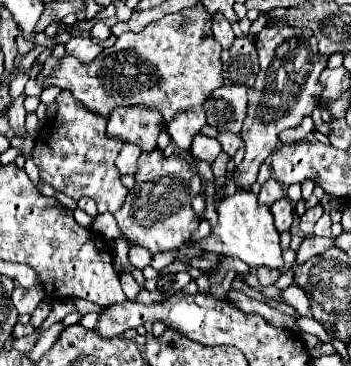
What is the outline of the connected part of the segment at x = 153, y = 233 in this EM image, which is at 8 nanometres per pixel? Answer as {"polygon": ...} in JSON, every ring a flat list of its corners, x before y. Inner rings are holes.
{"polygon":[[161,150,143,152,137,166,135,186,129,190,123,206,115,212,117,226,133,244,139,244,151,252,177,250,191,238,201,222,191,208,191,200,203,192,201,178,183,156,165,158],[173,202,175,206,169,206]]}

